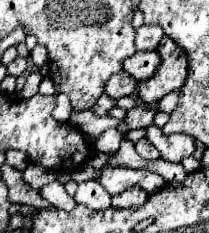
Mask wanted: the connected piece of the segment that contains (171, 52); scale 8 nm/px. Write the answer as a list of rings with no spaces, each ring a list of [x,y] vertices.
[[[163,37],[157,53],[161,55],[159,69],[155,71],[155,75],[149,81],[139,83],[139,89],[137,89],[143,103],[161,101],[167,93],[179,91],[187,79],[189,61],[187,61],[187,55],[183,53],[183,49],[179,49],[179,45],[175,45],[175,41],[171,41],[169,37]]]

